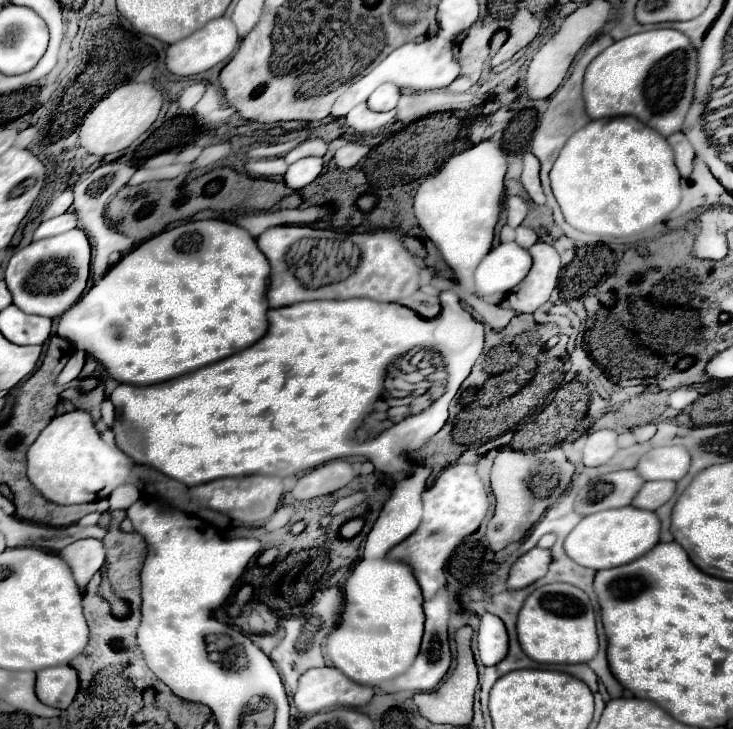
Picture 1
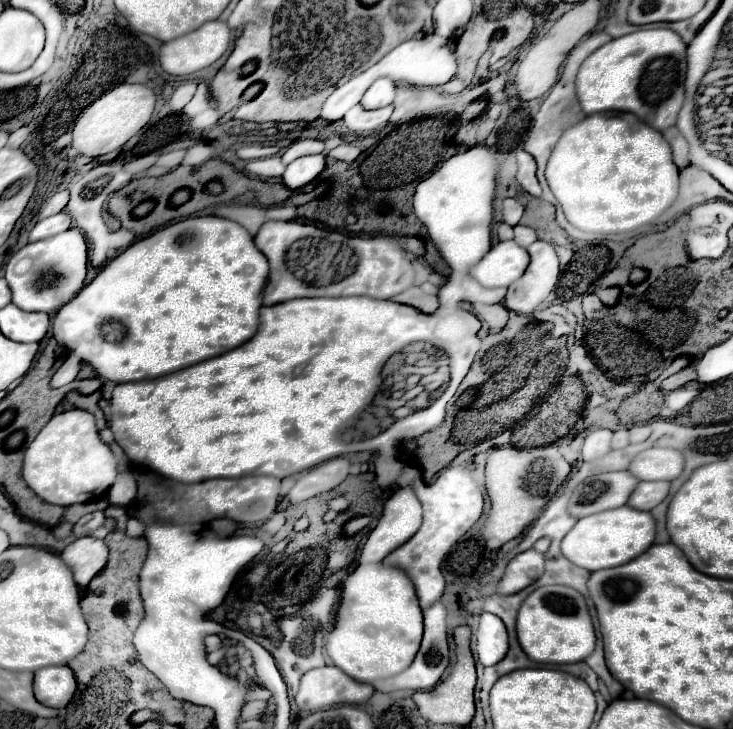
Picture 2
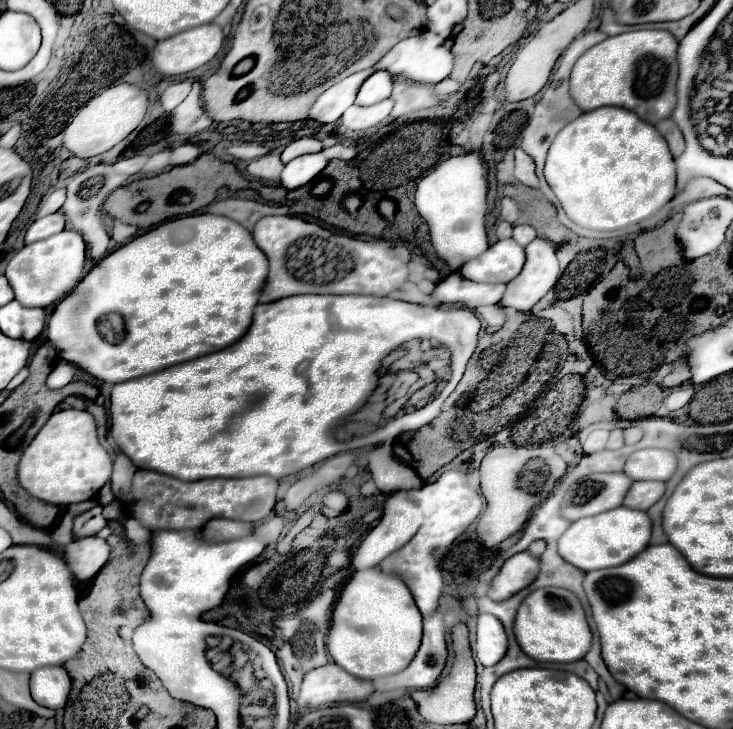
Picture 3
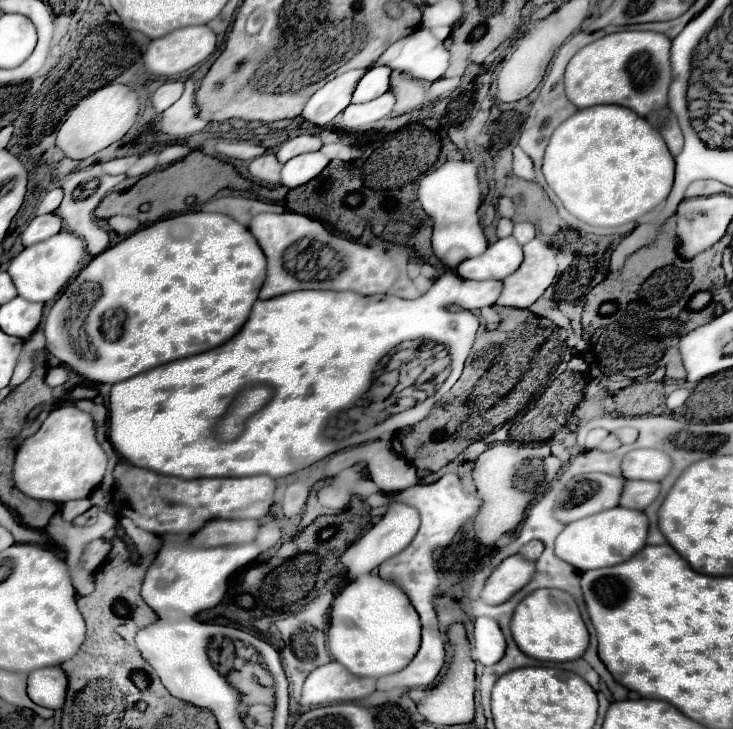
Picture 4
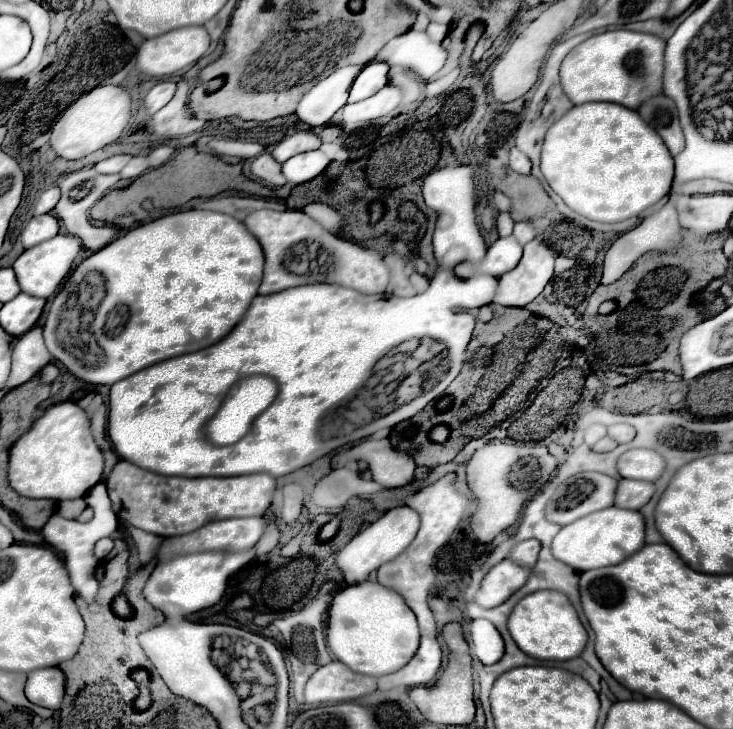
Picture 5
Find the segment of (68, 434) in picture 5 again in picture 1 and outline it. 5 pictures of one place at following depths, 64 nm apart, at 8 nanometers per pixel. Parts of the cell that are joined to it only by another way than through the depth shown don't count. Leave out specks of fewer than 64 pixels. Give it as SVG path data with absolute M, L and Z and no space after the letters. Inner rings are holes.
M72 410L62 416L54 416L54 420L40 432L36 442L28 448L26 456L26 476L32 486L50 502L56 504L82 504L94 502L100 498L108 498L110 492L126 482L140 486L140 482L148 490L160 492L162 498L174 502L176 506L188 506L188 488L180 482L156 472L154 468L146 468L136 464L132 458L118 448L110 448L94 428L92 416L84 410Z

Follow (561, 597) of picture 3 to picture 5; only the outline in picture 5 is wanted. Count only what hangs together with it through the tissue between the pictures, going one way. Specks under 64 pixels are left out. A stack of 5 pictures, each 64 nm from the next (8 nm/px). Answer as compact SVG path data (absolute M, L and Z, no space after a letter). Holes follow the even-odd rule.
M540 590L524 596L510 614L510 636L522 652L536 660L572 660L582 654L588 634L570 600L562 592Z

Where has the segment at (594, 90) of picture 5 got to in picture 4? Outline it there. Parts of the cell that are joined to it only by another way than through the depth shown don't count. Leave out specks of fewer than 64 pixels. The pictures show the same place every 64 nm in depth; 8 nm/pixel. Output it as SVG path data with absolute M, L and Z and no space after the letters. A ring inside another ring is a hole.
M632 30L606 34L586 44L570 58L564 72L566 96L576 108L618 104L634 110L642 118L668 104L670 78L670 38L658 32Z

